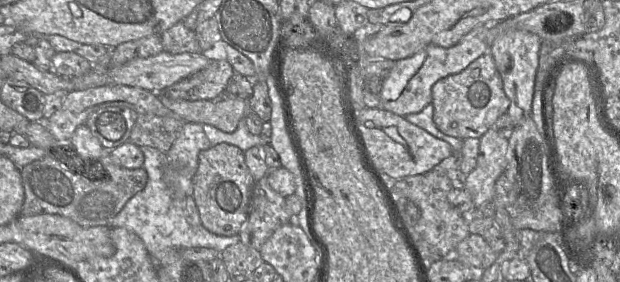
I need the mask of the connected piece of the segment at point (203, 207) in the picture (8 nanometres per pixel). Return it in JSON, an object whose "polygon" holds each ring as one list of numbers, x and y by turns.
{"polygon":[[220,143,200,152,199,165,192,179,192,197,202,225,218,236,238,235,248,219,255,183,240,148]]}

